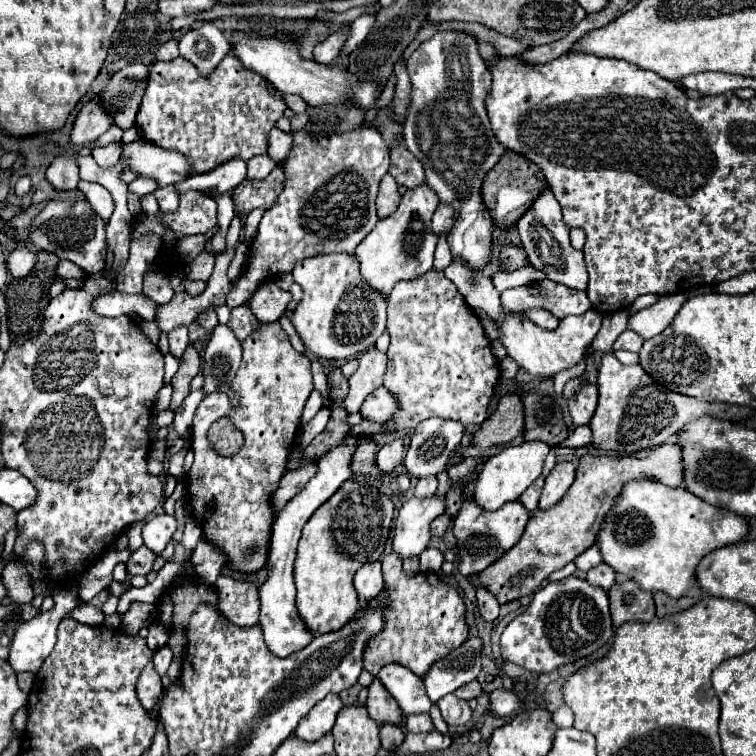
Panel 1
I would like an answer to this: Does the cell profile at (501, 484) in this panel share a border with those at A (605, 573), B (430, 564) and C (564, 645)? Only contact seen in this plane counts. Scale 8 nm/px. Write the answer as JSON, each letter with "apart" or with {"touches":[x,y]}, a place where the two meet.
{"A":"apart","B":"apart","C":"apart"}

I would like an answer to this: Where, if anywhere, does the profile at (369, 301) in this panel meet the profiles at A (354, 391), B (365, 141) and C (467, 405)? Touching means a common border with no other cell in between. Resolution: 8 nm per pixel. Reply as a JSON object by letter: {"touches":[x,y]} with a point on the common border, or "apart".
{"A":{"touches":[365,351]},"B":{"touches":[321,254]},"C":{"touches":[386,313]}}

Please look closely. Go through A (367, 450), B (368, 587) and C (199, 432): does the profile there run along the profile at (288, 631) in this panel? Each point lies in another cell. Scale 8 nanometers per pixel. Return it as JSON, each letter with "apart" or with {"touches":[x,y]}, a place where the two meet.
{"A":{"touches":[355,452]},"B":"apart","C":{"touches":[270,540]}}

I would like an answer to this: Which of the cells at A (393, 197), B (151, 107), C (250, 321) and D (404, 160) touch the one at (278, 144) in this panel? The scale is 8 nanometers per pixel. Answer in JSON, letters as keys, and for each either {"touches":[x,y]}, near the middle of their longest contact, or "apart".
{"A":"apart","B":{"touches":[267,139]},"C":"apart","D":"apart"}

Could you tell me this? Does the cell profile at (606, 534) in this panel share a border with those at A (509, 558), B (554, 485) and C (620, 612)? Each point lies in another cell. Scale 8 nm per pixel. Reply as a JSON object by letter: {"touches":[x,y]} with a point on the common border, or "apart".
{"A":{"touches":[619,494]},"B":"apart","C":{"touches":[639,585]}}

